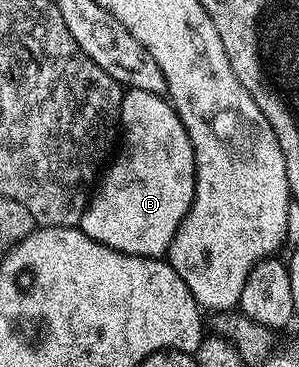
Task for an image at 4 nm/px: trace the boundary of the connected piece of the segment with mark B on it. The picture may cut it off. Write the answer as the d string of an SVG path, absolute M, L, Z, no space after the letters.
M128 89L124 94L120 104L119 128L122 130L122 141L124 137L124 146L121 147L120 154L119 149L115 154L116 162L114 157L111 164L103 170L78 227L83 233L90 235L90 239L119 253L163 258L194 203L196 160L190 135L186 135L186 127L182 127L182 119L178 119L171 101L159 93L137 89Z

